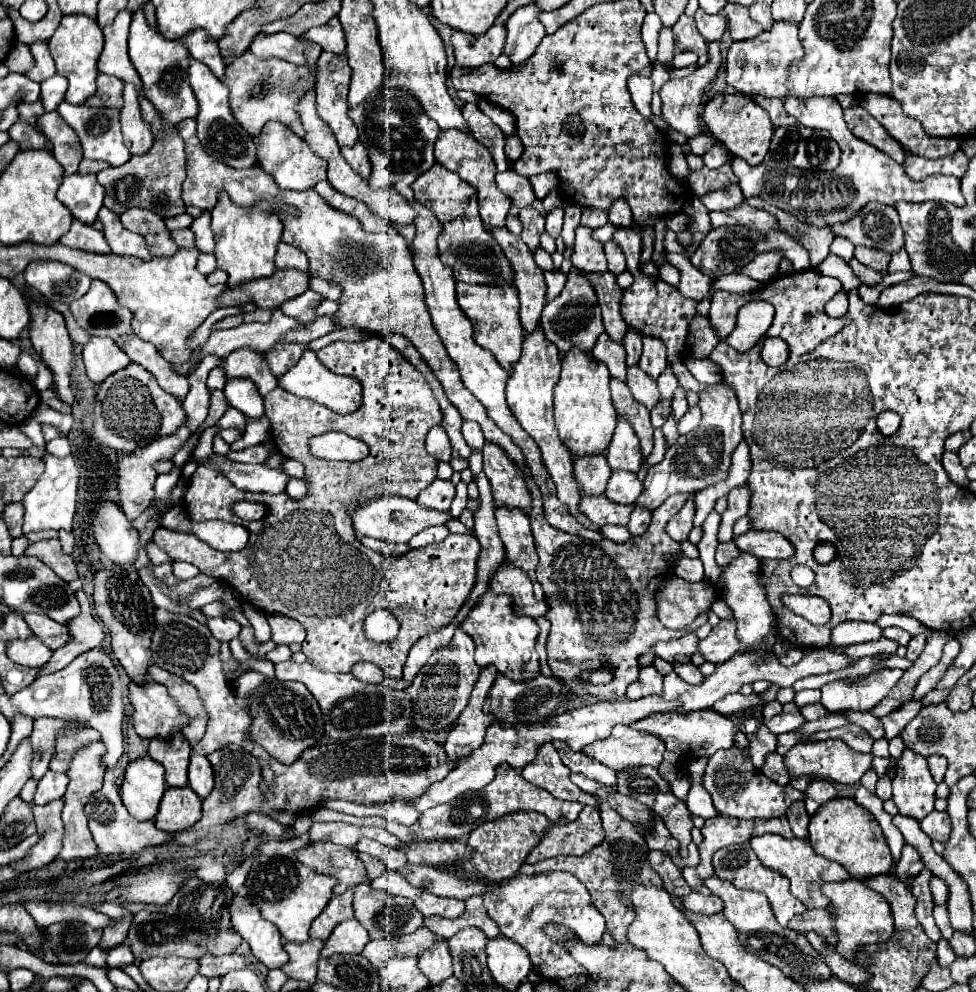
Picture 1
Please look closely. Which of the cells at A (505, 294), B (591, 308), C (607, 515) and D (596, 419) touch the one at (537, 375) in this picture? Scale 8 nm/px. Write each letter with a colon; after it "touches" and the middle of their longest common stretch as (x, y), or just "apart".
A: touches (520, 354)
B: touches (550, 340)
C: touches (584, 515)
D: touches (554, 416)

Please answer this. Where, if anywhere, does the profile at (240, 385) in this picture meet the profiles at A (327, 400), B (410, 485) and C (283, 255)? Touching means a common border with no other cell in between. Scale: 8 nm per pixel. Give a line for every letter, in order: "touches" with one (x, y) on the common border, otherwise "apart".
A: apart
B: touches (263, 406)
C: apart

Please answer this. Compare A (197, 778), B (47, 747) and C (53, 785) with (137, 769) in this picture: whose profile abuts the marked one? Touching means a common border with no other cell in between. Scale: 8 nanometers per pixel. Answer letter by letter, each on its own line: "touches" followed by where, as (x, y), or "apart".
A: apart
B: apart
C: apart

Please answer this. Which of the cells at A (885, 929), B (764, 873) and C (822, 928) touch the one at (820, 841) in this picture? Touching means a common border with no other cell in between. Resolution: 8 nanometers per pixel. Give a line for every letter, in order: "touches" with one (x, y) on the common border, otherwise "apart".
A: touches (857, 879)
B: apart
C: apart

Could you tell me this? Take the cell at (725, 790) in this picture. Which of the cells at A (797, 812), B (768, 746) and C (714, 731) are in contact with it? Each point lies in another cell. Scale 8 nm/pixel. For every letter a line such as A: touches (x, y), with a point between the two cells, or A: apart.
A: touches (792, 804)
B: touches (752, 762)
C: touches (720, 749)

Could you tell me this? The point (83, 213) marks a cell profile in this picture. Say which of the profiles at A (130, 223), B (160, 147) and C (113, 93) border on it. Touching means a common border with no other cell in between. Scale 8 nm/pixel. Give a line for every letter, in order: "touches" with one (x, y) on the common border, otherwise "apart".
A: apart
B: touches (102, 187)
C: apart

